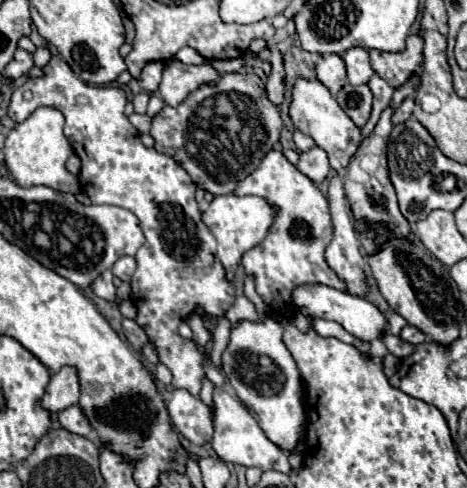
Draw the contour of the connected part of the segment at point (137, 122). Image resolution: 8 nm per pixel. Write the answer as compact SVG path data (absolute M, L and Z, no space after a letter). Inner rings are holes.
M133 112L133 114L129 116L129 120L131 120L131 124L133 124L141 134L147 134L147 132L151 130L151 118L149 118L147 114L137 114L137 112Z

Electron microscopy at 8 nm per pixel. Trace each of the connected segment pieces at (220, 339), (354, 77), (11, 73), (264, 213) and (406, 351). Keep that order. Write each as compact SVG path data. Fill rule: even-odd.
M219 318L219 326L217 326L217 330L213 332L214 344L211 351L212 365L217 369L221 367L221 354L223 354L223 350L225 350L225 346L229 344L230 329L230 322L225 320L225 318Z
M351 48L343 54L343 62L347 66L347 78L351 84L367 84L373 68L369 64L369 52L365 48Z
M15 52L13 60L7 64L7 68L3 70L3 74L9 80L15 80L15 78L27 74L29 68L33 68L33 54L31 52Z
M225 194L225 196L215 196L209 208L203 212L203 222L207 228L215 234L219 242L219 256L223 260L223 266L229 270L227 278L233 280L237 264L245 250L257 246L263 242L267 236L273 220L275 220L275 206L271 206L265 198L259 196L237 196L237 194Z
M385 332L385 334L381 336L381 340L383 340L383 344L387 346L387 350L389 350L393 356L397 356L397 358L407 358L407 356L411 356L411 354L415 352L415 346L413 346L413 344L405 342L405 340L401 340L399 336L393 336L393 334L389 334L389 332Z

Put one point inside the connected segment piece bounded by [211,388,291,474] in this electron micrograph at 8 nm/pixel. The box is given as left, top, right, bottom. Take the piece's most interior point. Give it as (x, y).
(238, 439)

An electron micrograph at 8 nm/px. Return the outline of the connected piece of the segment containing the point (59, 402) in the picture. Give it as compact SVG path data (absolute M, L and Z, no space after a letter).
M63 366L59 372L51 374L47 384L47 392L43 396L43 408L49 412L61 412L69 408L69 404L77 404L81 396L79 376L73 366Z

